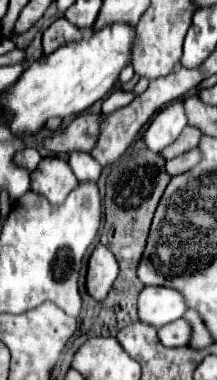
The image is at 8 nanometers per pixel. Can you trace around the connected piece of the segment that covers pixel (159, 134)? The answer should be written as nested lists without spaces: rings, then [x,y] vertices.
[[[179,100],[175,104],[169,104],[161,112],[157,112],[151,126],[143,134],[143,140],[145,140],[147,148],[151,148],[153,152],[161,152],[163,148],[167,148],[169,144],[173,144],[179,138],[179,134],[183,132],[183,128],[187,124],[189,124],[189,120],[185,114],[185,106]]]

